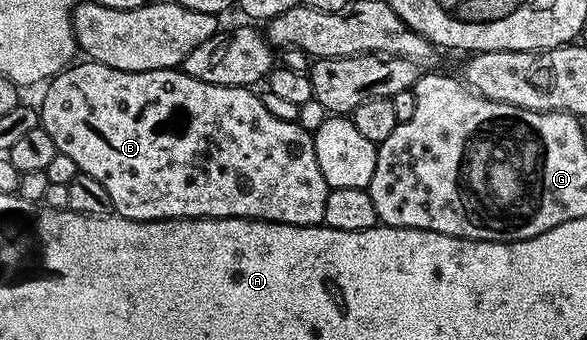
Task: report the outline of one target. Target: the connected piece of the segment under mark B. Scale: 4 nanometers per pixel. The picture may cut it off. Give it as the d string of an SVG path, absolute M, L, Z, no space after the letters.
M91 60L83 61L84 62L77 61L75 64L69 65L47 83L46 89L48 89L48 91L45 92L44 99L38 102L40 126L50 136L50 140L54 140L57 151L66 156L70 156L70 160L74 160L74 164L79 173L89 174L91 178L98 180L98 184L102 184L102 188L106 188L106 192L112 201L111 209L113 211L117 210L122 217L133 218L136 222L157 222L157 224L163 223L165 220L175 220L178 218L255 218L257 222L281 222L287 226L318 226L323 223L324 213L326 212L326 196L328 195L330 187L326 184L326 180L318 168L318 156L314 152L312 134L307 130L303 130L303 128L300 127L299 121L287 122L286 120L278 120L278 116L274 116L274 112L270 112L266 108L263 97L261 97L259 93L257 95L251 94L254 92L246 86L206 84L184 73L180 68L174 70L151 70L150 72L122 72L118 68L110 68L101 62Z

